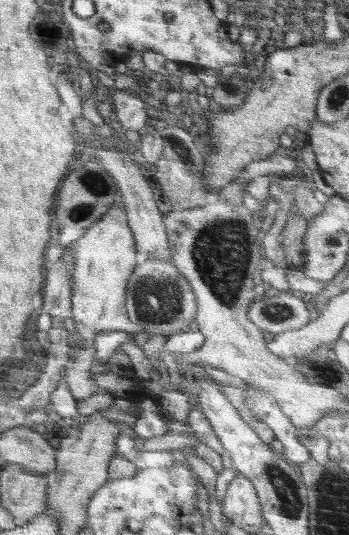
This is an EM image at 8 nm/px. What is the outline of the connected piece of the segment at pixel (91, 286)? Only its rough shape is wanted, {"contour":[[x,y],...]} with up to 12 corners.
{"contour":[[116,204],[70,246],[78,401],[101,391],[96,337],[140,332],[128,285],[138,246]]}

